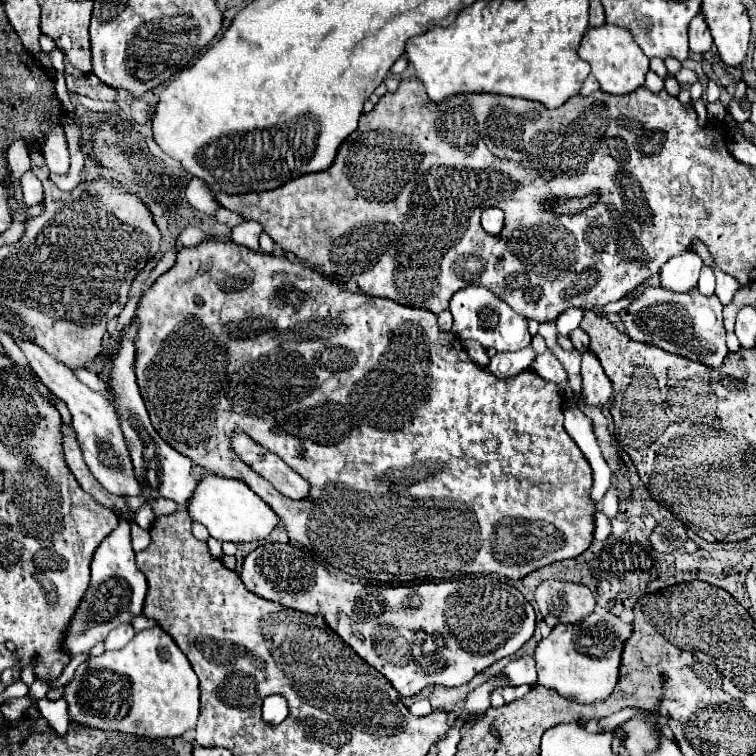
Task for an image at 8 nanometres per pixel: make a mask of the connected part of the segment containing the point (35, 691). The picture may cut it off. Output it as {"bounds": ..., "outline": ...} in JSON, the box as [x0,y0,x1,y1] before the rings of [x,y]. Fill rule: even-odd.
{"bounds":[29,679,51,701],"outline":[[[35,679],[35,683],[31,685],[29,693],[33,695],[35,701],[39,701],[39,699],[43,699],[43,697],[49,693],[49,689],[51,689],[51,683],[49,683],[49,681],[39,681],[39,679]]]}

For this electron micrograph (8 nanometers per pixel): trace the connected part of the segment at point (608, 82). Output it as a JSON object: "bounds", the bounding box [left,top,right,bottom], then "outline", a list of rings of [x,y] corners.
{"bounds":[579,25,649,95],"outline":[[[603,25],[599,29],[589,29],[579,45],[579,57],[591,65],[591,73],[597,77],[601,91],[611,95],[627,95],[645,83],[649,71],[647,55],[635,45],[633,35],[627,29],[615,25]]]}

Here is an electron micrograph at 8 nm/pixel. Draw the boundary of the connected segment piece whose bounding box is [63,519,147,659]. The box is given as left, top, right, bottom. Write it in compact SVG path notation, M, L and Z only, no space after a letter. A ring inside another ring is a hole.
M121 519L119 527L111 531L93 553L91 581L87 593L83 595L83 601L79 603L79 609L75 609L71 629L67 629L67 637L63 637L63 653L73 659L79 653L91 651L99 641L107 637L111 629L121 623L129 623L143 611L145 593L147 581L135 565L135 551L131 547L131 527L125 519Z

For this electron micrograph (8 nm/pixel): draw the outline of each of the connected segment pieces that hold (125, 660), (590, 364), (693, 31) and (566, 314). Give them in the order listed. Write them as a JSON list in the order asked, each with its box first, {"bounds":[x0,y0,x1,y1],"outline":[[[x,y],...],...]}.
[{"bounds":[65,627,199,737],"outline":[[[151,627],[147,631],[137,633],[127,647],[123,647],[119,651],[103,653],[99,657],[93,657],[93,659],[87,659],[85,663],[81,663],[79,669],[75,671],[73,681],[65,687],[65,701],[69,703],[69,719],[75,723],[81,723],[81,725],[89,725],[89,727],[97,727],[97,729],[113,729],[113,731],[121,731],[121,733],[135,733],[135,735],[143,735],[143,737],[179,737],[185,731],[193,729],[197,723],[197,717],[199,717],[199,681],[197,681],[195,671],[191,669],[189,659],[175,645],[175,641],[161,627]]]},{"bounds":[579,351,611,407],"outline":[[[591,351],[583,353],[581,361],[581,393],[579,393],[579,403],[583,405],[593,405],[593,407],[603,407],[609,397],[611,397],[611,381],[603,373],[601,363]]]},{"bounds":[689,13,713,53],"outline":[[[699,13],[689,25],[689,49],[693,53],[707,53],[713,47],[713,37],[707,29],[703,15]]]},{"bounds":[557,307,583,335],"outline":[[[569,307],[557,317],[557,333],[569,335],[573,329],[579,327],[583,319],[583,309],[581,307]]]}]

